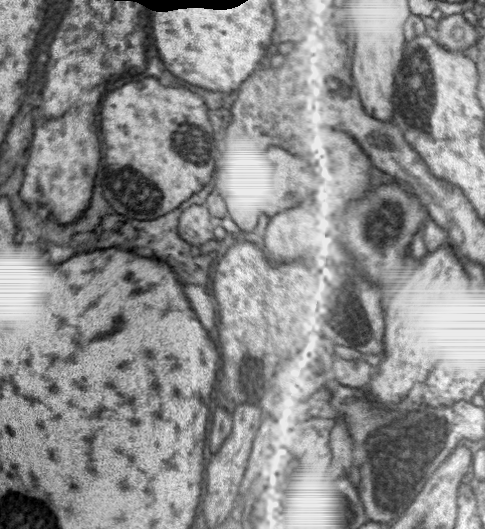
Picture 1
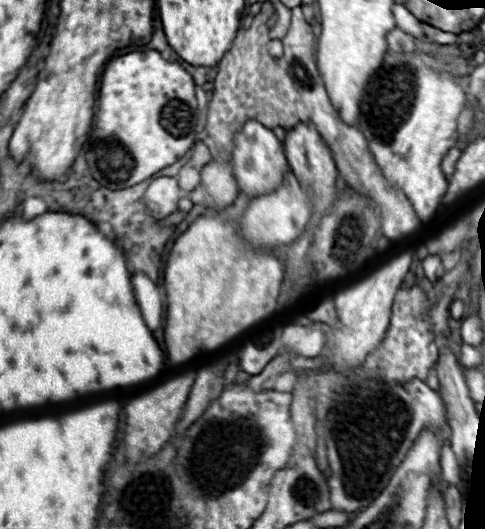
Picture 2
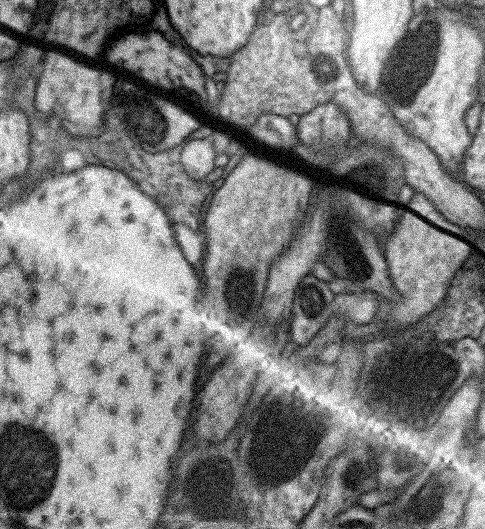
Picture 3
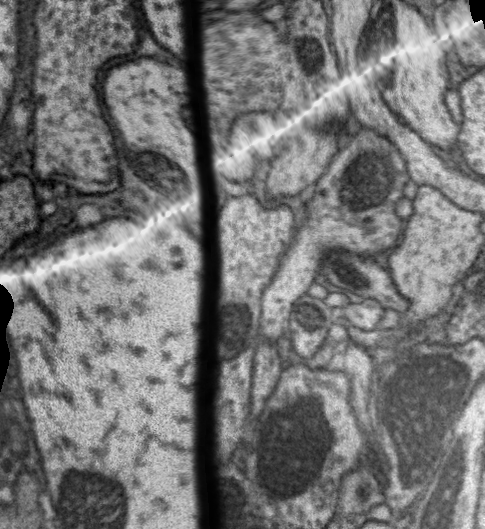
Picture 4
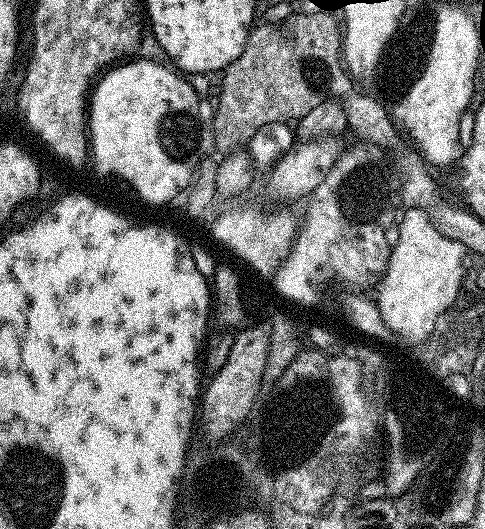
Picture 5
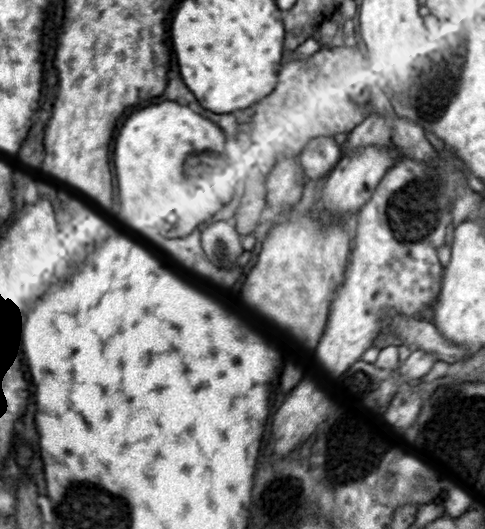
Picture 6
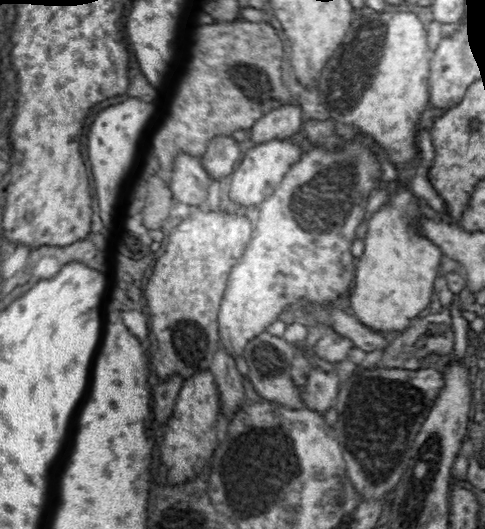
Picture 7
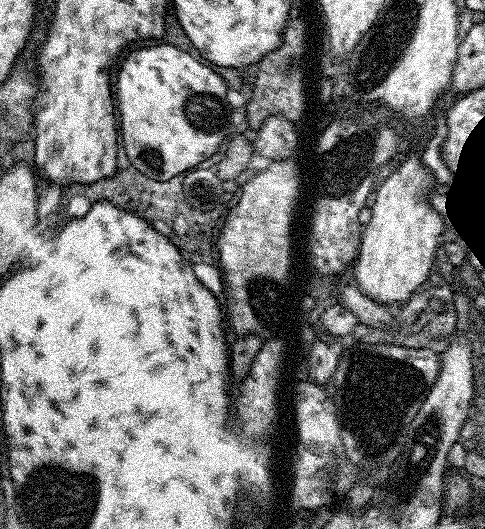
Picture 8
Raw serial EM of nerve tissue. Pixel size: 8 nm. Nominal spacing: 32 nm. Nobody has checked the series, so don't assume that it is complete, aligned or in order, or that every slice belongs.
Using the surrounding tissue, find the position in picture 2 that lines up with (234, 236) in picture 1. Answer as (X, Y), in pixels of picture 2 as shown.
(200, 212)

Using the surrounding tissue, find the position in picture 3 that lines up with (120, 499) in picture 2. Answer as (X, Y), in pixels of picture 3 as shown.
(184, 488)

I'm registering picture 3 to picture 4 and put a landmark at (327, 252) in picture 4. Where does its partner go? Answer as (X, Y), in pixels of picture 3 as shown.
(339, 226)

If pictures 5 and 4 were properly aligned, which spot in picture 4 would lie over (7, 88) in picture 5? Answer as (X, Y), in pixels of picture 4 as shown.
(17, 81)

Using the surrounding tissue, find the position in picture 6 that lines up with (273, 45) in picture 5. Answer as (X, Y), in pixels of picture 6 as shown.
(303, 83)

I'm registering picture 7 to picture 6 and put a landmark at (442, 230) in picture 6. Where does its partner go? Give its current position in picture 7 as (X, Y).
(352, 220)

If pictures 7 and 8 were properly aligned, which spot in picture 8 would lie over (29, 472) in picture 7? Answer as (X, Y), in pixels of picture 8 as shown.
(52, 396)

